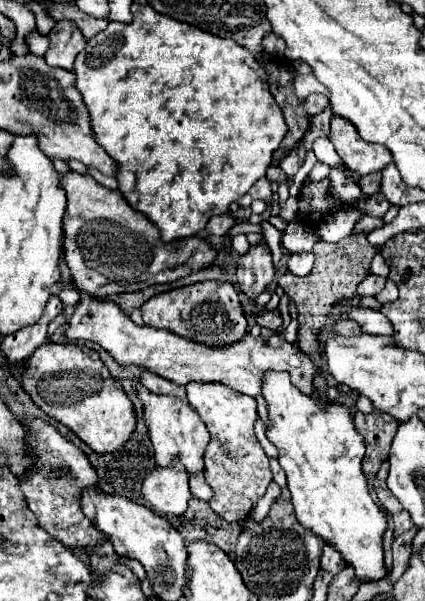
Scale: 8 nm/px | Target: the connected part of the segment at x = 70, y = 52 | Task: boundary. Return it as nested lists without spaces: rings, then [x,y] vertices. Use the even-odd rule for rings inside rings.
[[[61,20],[49,32],[49,48],[45,52],[45,62],[49,66],[59,66],[65,70],[73,70],[73,62],[77,54],[85,48],[85,36],[71,20]]]

